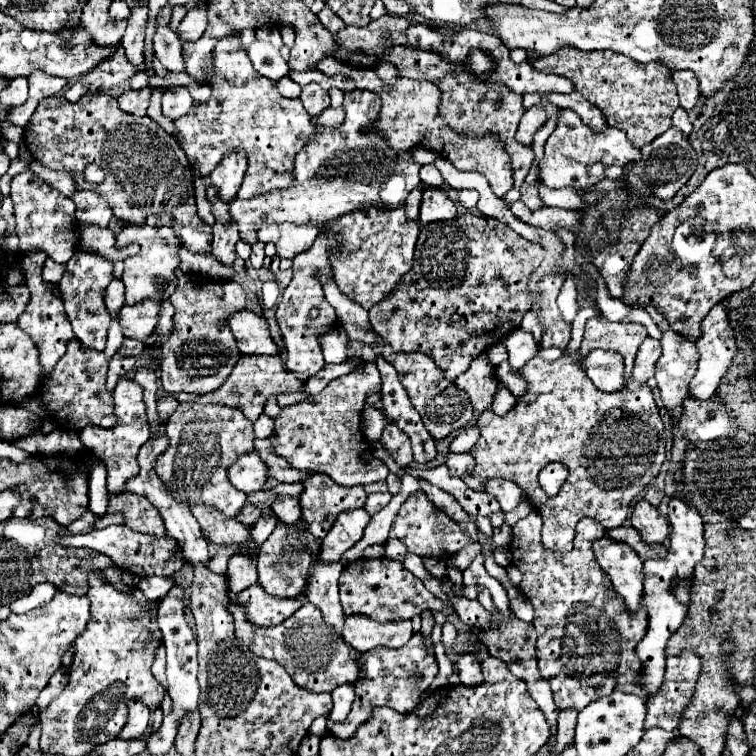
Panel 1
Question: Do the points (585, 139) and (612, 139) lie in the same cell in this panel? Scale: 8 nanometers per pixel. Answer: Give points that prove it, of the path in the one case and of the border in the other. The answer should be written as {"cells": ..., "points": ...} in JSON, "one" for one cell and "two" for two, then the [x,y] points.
{"cells":"one","points":[[597,144]]}

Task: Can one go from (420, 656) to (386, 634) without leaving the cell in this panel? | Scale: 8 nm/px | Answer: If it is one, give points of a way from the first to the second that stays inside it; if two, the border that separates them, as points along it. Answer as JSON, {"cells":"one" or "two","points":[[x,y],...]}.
{"cells":"two","points":[[357,654],[369,653],[371,650],[377,648],[401,648],[401,646],[405,646],[405,644],[409,642],[411,636],[413,636],[414,633]]}

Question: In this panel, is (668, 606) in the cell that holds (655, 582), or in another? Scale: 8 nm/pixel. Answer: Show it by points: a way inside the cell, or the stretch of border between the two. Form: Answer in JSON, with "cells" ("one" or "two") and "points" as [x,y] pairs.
{"cells":"one","points":[[658,594]]}

